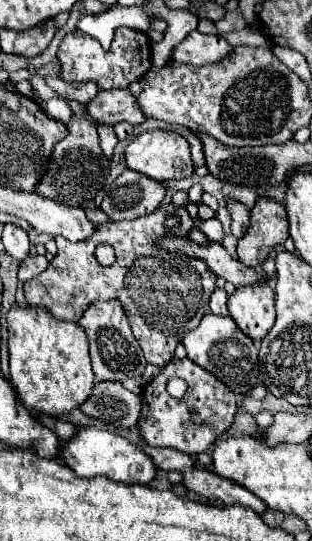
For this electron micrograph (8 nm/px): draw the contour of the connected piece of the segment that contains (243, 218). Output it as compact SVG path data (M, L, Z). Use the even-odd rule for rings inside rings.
M230 202L228 208L232 214L232 228L230 230L236 238L242 238L248 230L248 224L250 224L250 210L240 202Z

